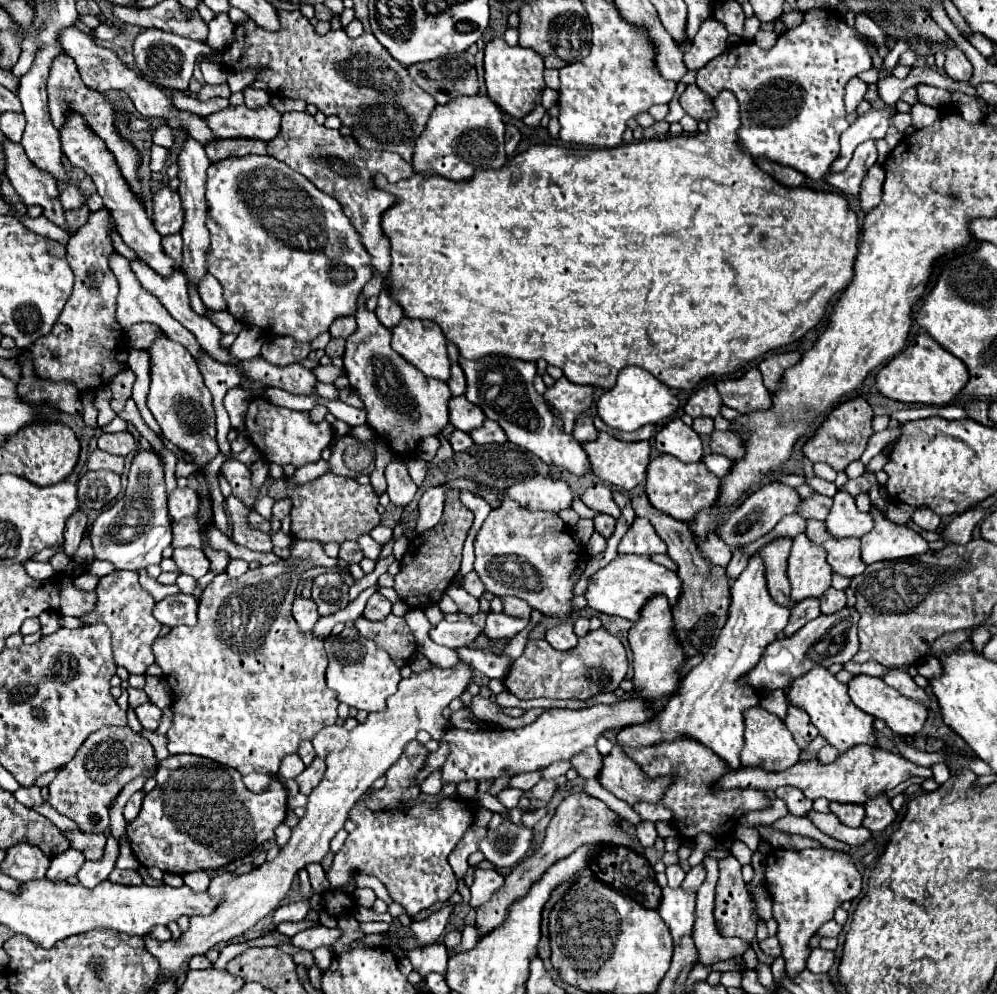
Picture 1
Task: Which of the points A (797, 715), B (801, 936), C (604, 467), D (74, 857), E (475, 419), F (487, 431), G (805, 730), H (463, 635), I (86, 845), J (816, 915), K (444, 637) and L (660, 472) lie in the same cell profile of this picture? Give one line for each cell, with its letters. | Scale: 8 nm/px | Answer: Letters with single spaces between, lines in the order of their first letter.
A G
B J
C
D
E
F
H K
I
L

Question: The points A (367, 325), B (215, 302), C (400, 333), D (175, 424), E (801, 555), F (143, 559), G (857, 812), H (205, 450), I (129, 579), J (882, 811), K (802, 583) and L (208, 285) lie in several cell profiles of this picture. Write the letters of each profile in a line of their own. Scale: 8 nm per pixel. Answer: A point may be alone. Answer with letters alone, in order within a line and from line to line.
A
B L
C
D H
E K
F
G
I
J

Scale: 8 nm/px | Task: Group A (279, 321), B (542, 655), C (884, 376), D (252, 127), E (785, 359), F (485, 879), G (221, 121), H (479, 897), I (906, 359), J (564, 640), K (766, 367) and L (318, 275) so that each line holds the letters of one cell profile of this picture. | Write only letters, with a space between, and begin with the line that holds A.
A L
B
C I
D G
E K
F H
J

